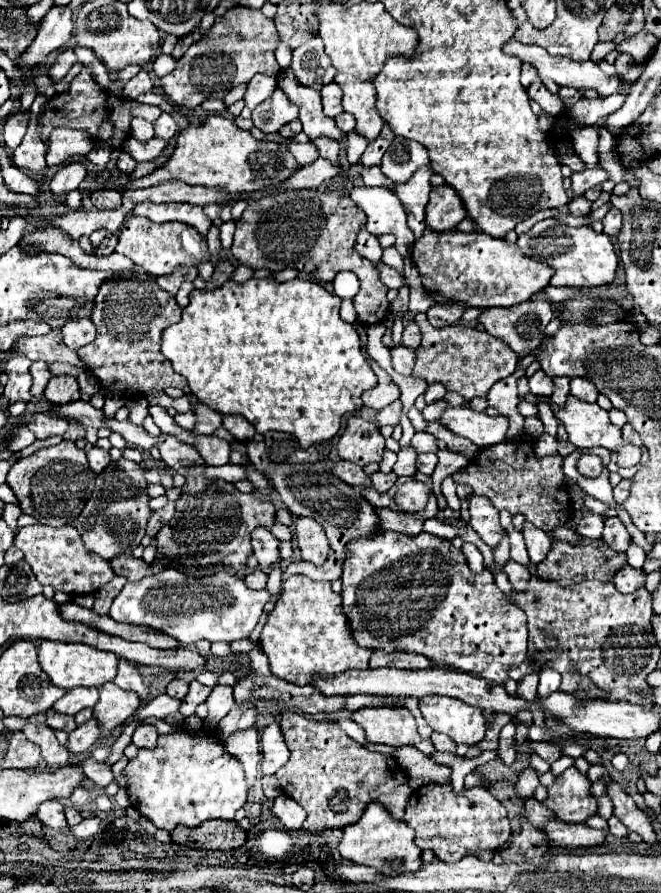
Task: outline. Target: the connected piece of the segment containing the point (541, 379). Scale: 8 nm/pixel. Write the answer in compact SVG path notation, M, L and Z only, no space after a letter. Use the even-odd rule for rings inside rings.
M537 371L529 379L529 389L533 395L551 395L553 393L553 379L549 375L543 375L543 371Z

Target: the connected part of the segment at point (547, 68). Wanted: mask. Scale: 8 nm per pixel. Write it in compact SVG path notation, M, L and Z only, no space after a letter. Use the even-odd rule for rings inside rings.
M509 39L505 45L503 45L503 51L507 53L507 55L515 55L515 57L519 57L523 63L529 63L529 65L535 65L535 69L539 71L539 77L541 79L553 79L557 85L561 85L561 87L575 87L575 89L579 89L579 91L583 91L583 89L595 89L599 95L603 95L603 97L607 97L607 95L611 95L611 93L615 93L615 91L621 91L621 93L629 93L629 87L631 85L623 85L621 81L619 81L619 77L605 77L601 71L599 71L599 67L597 67L597 63L593 63L593 61L573 61L573 59L559 59L559 57L551 57L547 51L543 51L541 47L537 47L537 45L523 45L523 43L519 43L517 39Z

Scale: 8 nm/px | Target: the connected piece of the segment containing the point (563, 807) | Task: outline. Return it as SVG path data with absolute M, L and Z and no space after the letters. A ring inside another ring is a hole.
M575 767L565 769L551 787L547 787L545 807L563 823L585 823L597 813L597 799L591 795L591 781Z

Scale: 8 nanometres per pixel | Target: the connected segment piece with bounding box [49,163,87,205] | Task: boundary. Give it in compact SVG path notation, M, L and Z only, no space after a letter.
M69 163L69 165L61 165L59 171L55 173L55 177L49 183L51 195L59 205L65 205L65 195L73 189L79 189L81 181L85 179L87 171L81 163Z

